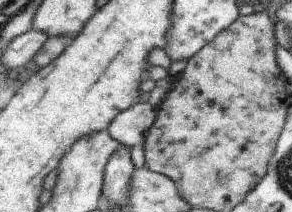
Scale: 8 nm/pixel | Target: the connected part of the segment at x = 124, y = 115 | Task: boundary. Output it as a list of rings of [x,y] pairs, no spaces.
[[[136,103],[128,110],[120,111],[112,126],[108,127],[112,138],[122,143],[131,153],[133,163],[137,167],[146,167],[144,143],[148,131],[156,122],[157,107],[150,103]]]

